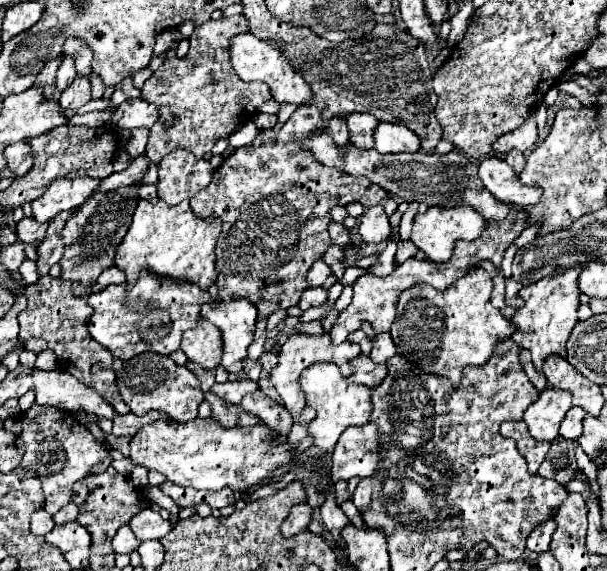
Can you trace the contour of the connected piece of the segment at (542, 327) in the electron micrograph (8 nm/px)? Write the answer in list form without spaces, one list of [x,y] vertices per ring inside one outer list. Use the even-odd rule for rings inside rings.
[[[580,267],[574,269],[564,269],[562,273],[556,273],[554,277],[544,277],[534,285],[524,287],[518,297],[522,297],[522,307],[516,309],[514,317],[510,319],[516,325],[514,331],[514,343],[522,349],[528,349],[532,353],[532,363],[542,373],[542,365],[548,355],[566,355],[566,341],[568,335],[578,321],[578,275]],[[530,305],[534,309],[530,309]]]

